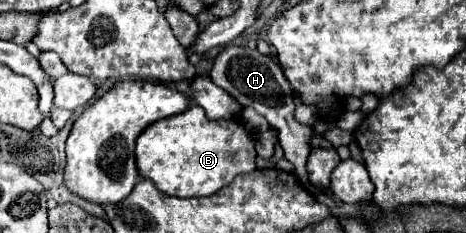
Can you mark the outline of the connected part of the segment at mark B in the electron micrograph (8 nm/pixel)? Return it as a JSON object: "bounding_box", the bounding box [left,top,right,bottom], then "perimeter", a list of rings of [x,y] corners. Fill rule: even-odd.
{"bounding_box":[137,105,257,197],"perimeter":[[[199,105],[187,107],[183,113],[165,117],[149,125],[137,139],[137,167],[141,177],[149,177],[159,191],[175,197],[207,197],[217,193],[221,187],[229,185],[239,173],[255,171],[255,141],[257,135],[247,131],[239,121],[211,121]]]}

